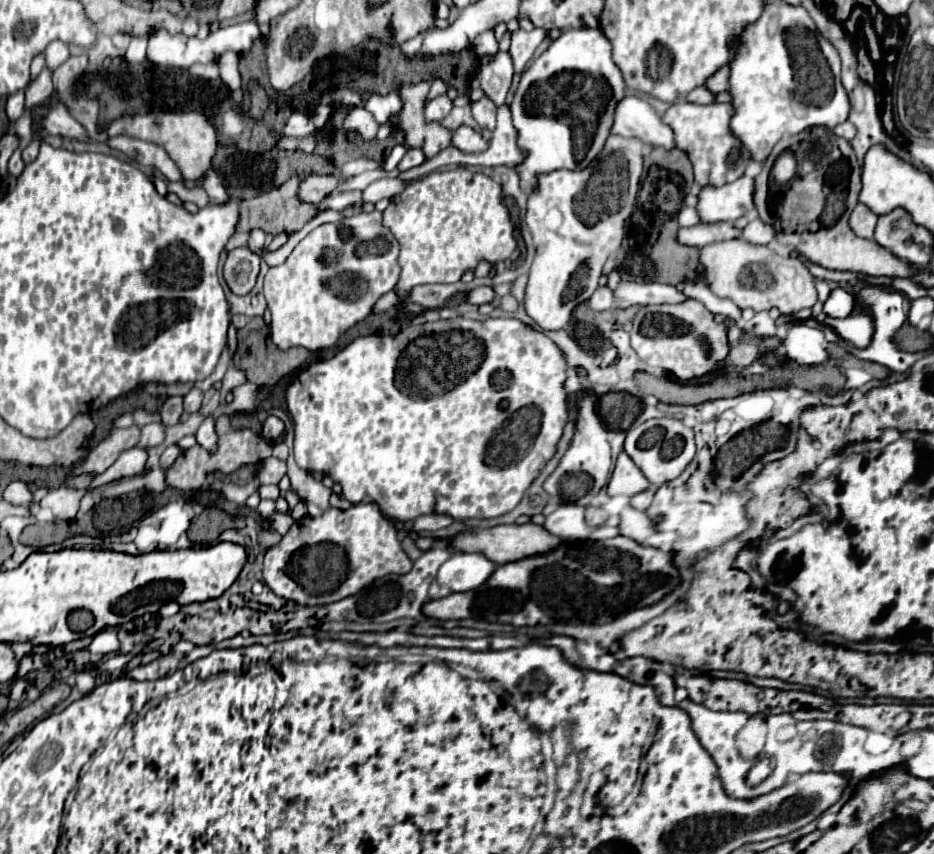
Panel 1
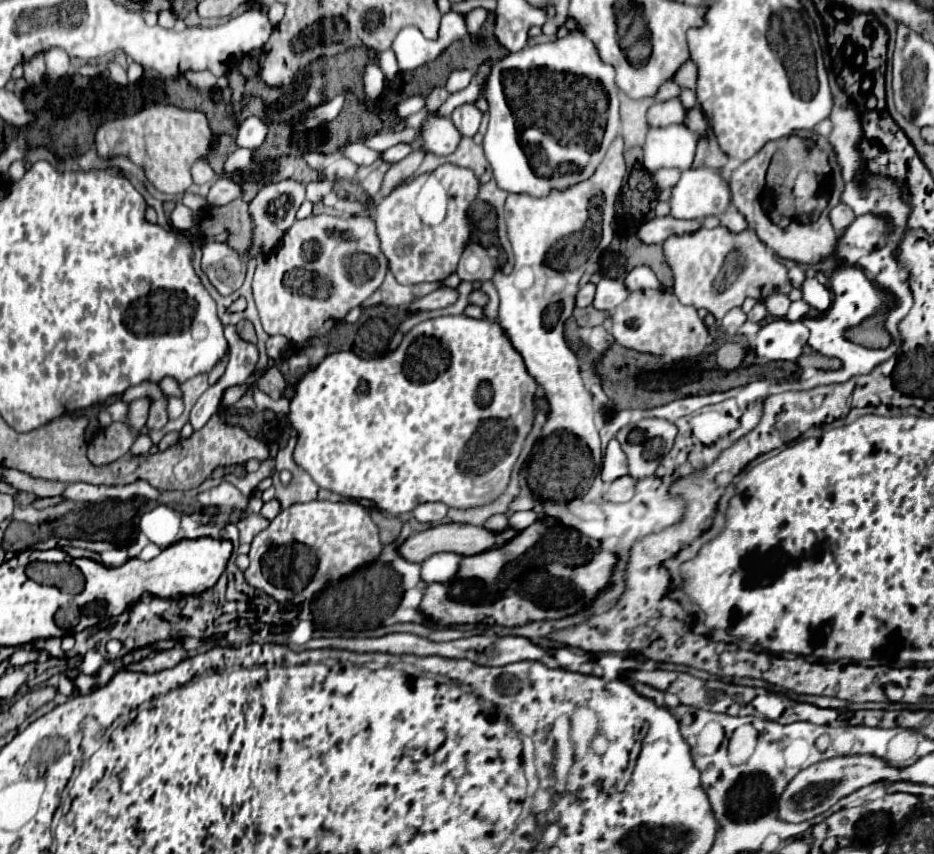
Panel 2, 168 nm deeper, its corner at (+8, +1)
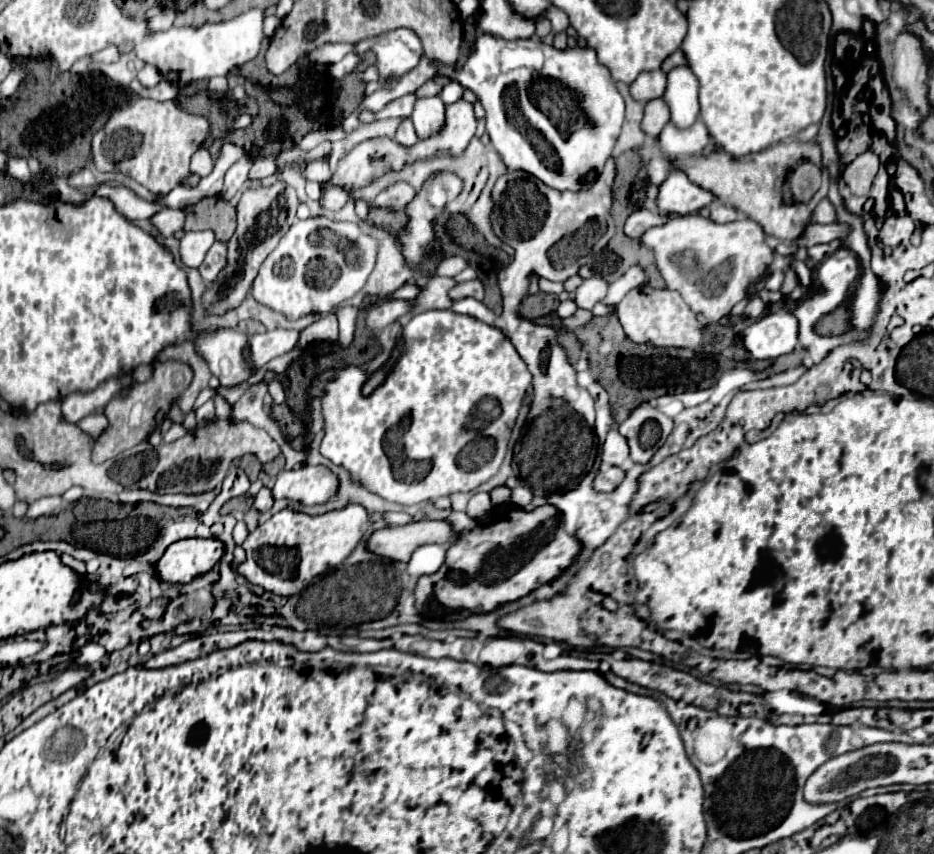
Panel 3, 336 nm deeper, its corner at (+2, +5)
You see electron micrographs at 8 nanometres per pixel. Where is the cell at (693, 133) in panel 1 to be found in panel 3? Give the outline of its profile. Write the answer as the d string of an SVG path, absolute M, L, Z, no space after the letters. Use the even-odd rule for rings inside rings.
M653 99L645 105L643 119L641 119L641 129L649 139L657 139L661 129L669 123L669 109L663 99Z

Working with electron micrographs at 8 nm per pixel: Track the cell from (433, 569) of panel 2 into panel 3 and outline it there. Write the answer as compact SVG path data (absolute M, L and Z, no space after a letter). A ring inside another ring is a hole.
M433 543L433 545L421 545L413 551L409 563L407 563L407 573L411 577L421 577L421 575L431 575L435 573L443 561L445 561L445 553L447 553L445 543Z

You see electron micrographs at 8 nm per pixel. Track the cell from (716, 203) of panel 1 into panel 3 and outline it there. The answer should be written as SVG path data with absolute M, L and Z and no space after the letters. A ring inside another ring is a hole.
M671 171L667 179L659 185L657 207L663 213L687 215L703 209L713 199L715 197L709 191L691 183L683 171Z

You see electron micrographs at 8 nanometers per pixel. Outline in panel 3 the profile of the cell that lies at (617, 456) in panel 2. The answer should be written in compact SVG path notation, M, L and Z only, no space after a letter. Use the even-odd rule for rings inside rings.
M611 429L603 443L600 457L603 467L625 465L629 459L629 445L627 445L625 437L621 437L615 429Z

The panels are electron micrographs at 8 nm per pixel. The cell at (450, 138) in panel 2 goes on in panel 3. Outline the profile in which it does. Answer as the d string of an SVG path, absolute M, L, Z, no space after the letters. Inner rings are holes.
M437 95L435 97L419 97L415 101L411 119L413 119L415 131L421 139L431 137L433 133L437 133L443 127L445 105Z

